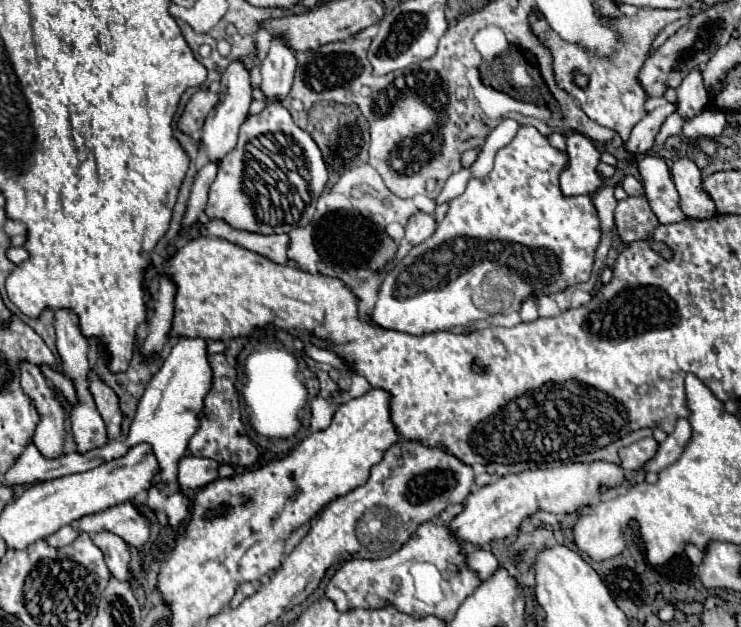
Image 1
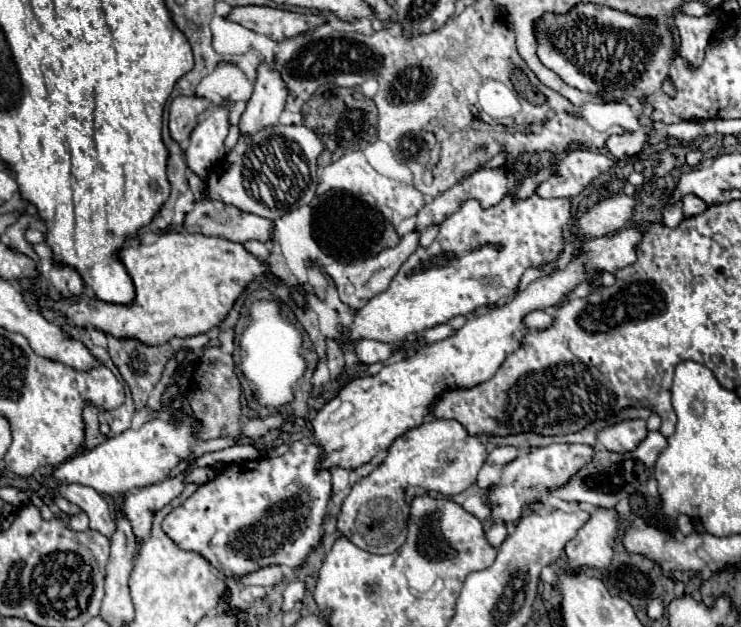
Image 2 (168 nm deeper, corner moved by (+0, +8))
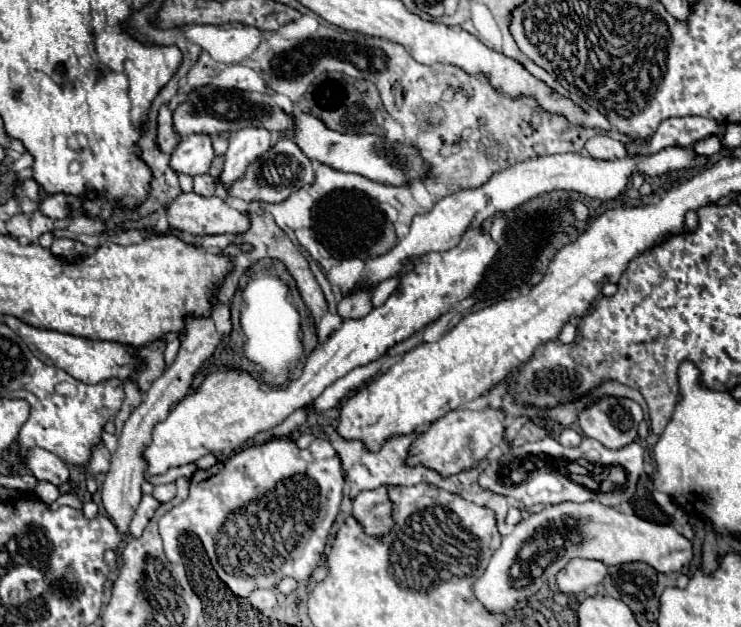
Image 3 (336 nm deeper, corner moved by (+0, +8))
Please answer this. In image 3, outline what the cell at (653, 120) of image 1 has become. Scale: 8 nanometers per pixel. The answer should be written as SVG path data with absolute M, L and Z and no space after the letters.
M595 135L591 137L587 143L585 143L585 151L595 157L595 159L623 159L627 157L627 147L617 141L617 139L611 139L609 135Z

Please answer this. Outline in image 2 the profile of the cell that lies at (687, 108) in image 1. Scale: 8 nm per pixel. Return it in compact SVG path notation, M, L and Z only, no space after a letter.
M683 11L675 13L673 25L681 37L681 55L687 59L691 67L697 67L705 57L705 47L709 37L721 23L721 15L711 13L707 17L689 17Z

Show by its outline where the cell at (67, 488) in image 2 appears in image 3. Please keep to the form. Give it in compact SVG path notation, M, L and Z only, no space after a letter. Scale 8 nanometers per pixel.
M45 449L29 451L29 455L25 457L25 463L33 471L37 481L49 481L57 487L69 481L67 465L59 457L55 457L53 453L49 453Z

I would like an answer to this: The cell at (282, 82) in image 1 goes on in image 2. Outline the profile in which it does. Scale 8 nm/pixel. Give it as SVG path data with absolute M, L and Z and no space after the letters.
M271 63L259 65L255 93L247 101L247 107L239 119L241 135L255 135L265 127L279 125L279 115L285 107L287 89L279 73Z

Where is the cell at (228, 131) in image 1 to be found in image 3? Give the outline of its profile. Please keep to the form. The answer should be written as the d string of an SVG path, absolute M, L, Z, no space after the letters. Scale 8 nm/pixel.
M191 133L179 139L177 149L171 153L171 167L177 173L187 173L191 177L203 175L209 171L211 161L215 159L211 135Z

